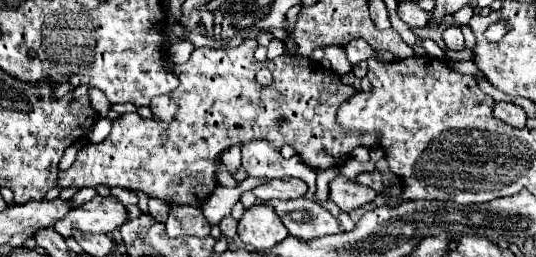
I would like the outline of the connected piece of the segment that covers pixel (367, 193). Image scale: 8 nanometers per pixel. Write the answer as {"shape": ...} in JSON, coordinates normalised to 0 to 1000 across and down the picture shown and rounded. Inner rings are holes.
{"shape":[[[638,677],[619,693],[612,724],[616,724],[616,747],[612,747],[616,778],[642,825],[653,825],[679,794],[690,794],[701,770],[701,747],[694,732],[675,724],[664,700],[653,700]]]}

